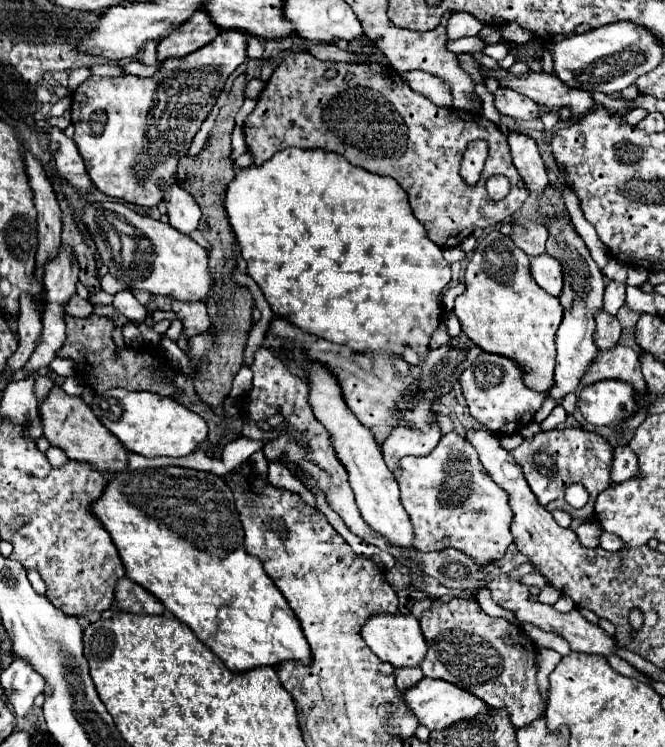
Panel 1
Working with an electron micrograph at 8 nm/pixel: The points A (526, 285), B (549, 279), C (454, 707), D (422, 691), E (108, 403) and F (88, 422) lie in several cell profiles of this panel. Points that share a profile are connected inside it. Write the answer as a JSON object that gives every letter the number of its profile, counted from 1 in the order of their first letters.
{"A":1,"B":2,"C":3,"D":3,"E":4,"F":5}

